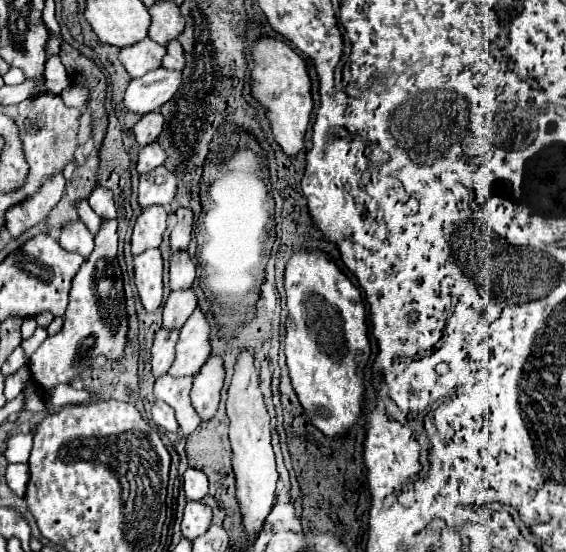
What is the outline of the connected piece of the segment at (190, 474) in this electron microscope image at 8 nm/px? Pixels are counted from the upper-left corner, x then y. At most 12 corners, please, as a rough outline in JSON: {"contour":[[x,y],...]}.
{"contour":[[198,469],[184,473],[186,499],[200,501],[208,493],[208,477]]}

